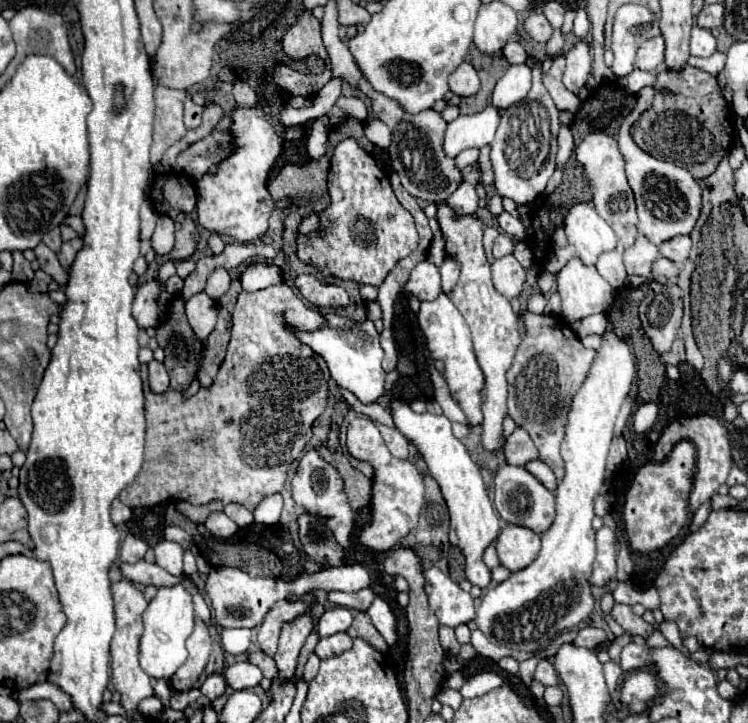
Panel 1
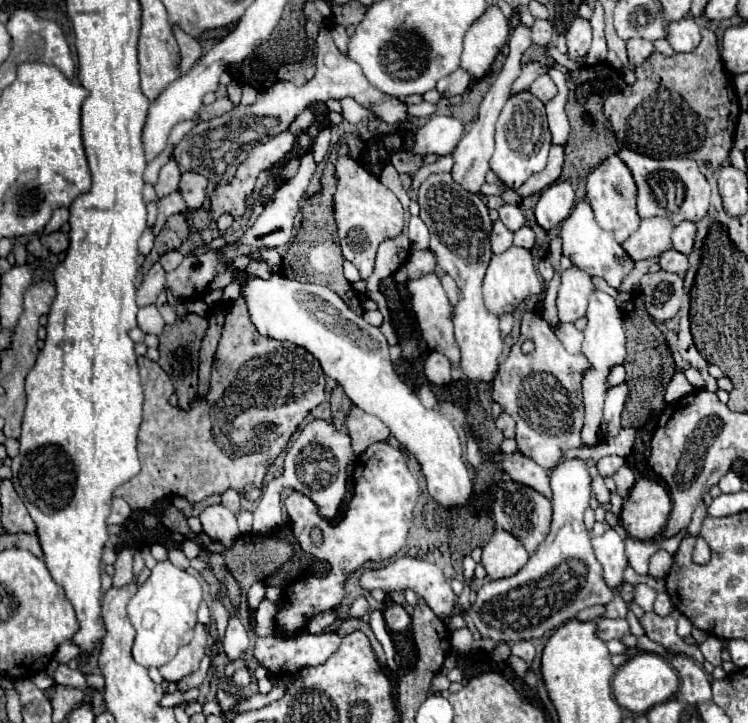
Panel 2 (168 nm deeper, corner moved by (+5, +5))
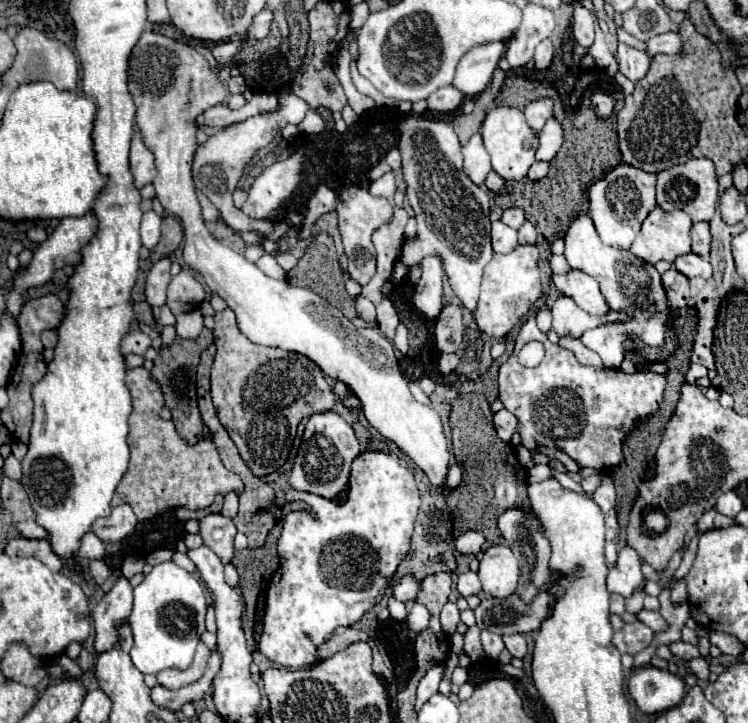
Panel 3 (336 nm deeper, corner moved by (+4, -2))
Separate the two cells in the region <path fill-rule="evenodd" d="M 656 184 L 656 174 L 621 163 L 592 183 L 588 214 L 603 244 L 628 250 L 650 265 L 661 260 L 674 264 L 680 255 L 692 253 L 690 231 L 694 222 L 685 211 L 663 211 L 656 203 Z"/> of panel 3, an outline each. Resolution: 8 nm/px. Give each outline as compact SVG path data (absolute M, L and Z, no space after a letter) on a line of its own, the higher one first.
M621 163L603 176L603 179L592 183L588 191L589 217L603 244L618 249L629 250L640 233L643 221L656 203L657 175L640 170L628 163Z
M657 205L643 221L640 233L637 234L637 238L635 238L628 251L650 265L655 265L661 260L674 264L674 261L680 255L692 253L690 231L693 223L691 217L685 211L674 210L667 212Z

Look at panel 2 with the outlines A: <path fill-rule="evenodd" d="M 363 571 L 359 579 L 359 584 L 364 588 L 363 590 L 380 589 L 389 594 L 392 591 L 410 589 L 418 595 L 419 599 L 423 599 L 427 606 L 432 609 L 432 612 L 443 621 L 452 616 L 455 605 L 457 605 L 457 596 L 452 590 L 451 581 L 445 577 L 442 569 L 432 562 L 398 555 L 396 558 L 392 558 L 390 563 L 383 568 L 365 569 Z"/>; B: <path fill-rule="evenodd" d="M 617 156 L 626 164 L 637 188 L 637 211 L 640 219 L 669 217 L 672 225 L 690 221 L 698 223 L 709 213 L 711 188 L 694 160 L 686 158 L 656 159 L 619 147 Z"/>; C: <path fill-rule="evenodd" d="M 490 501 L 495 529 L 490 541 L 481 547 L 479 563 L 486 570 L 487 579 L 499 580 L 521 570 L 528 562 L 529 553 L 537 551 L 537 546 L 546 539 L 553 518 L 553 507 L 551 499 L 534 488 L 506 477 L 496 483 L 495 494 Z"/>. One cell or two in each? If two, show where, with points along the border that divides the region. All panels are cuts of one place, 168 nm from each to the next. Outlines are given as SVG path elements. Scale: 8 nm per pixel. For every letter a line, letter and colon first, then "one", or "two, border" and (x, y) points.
A: one
B: one
C: two, border (495, 527), (501, 527), (509, 531), (529, 552)

